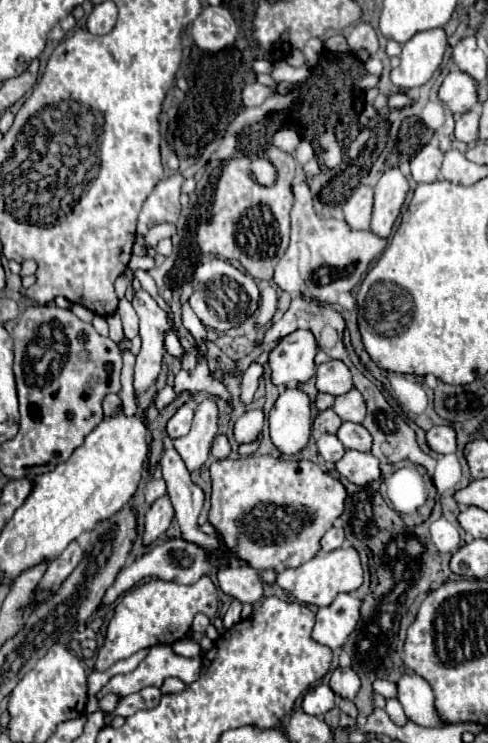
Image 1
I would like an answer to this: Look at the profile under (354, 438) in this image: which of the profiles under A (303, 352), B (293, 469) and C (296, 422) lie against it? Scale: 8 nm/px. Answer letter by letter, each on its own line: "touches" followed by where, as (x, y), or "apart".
A: apart
B: apart
C: apart

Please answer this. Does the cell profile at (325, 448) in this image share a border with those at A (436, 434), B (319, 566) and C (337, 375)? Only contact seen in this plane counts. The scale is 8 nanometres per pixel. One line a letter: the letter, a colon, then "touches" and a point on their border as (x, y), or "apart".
A: apart
B: apart
C: apart

